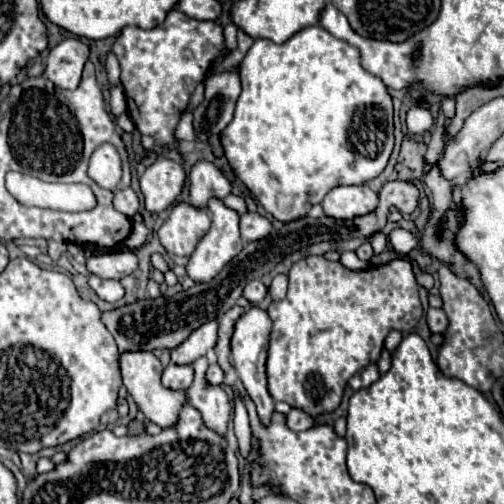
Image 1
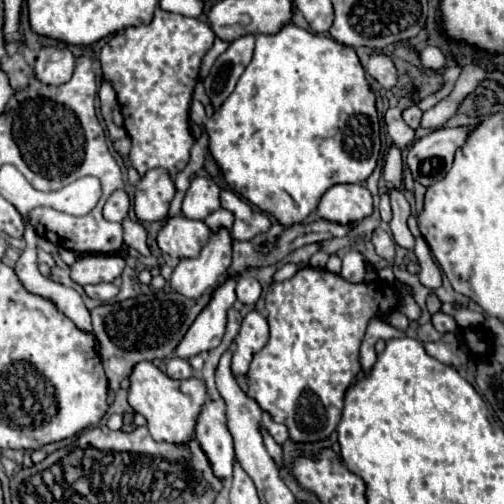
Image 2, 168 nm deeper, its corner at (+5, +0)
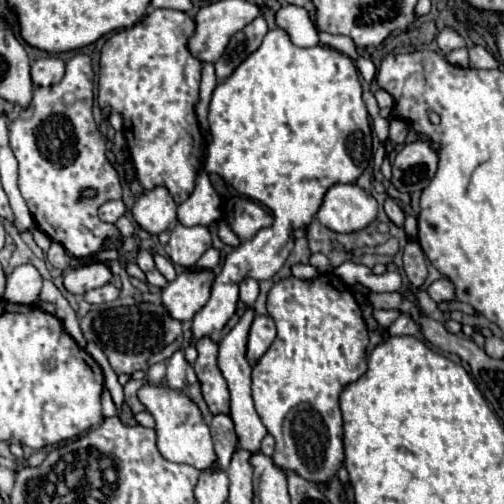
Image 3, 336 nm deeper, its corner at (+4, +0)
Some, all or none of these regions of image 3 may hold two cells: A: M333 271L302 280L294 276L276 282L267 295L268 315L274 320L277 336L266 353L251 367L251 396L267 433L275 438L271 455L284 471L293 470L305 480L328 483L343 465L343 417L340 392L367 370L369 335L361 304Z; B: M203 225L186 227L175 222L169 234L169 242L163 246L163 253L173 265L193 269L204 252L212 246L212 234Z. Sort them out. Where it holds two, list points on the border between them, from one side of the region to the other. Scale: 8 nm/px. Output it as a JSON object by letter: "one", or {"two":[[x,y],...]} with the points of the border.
{"A":"one","B":"one"}

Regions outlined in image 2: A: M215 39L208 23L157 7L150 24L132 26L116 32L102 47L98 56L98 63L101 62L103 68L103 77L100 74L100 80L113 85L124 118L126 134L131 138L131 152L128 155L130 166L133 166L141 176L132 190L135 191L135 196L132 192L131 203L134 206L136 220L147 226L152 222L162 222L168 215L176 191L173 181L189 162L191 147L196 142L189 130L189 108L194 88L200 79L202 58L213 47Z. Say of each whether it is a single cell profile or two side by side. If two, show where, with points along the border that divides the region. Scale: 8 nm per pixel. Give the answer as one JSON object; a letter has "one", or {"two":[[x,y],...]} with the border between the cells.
{"A":{"two":[[141,177],[152,167],[162,167],[173,180]]}}

